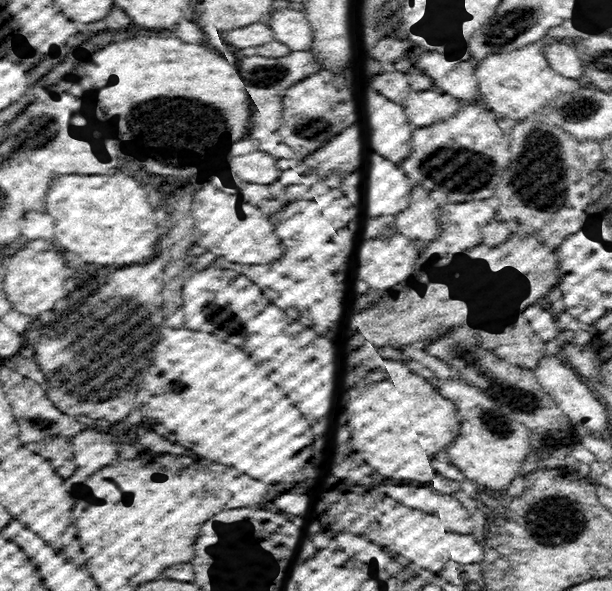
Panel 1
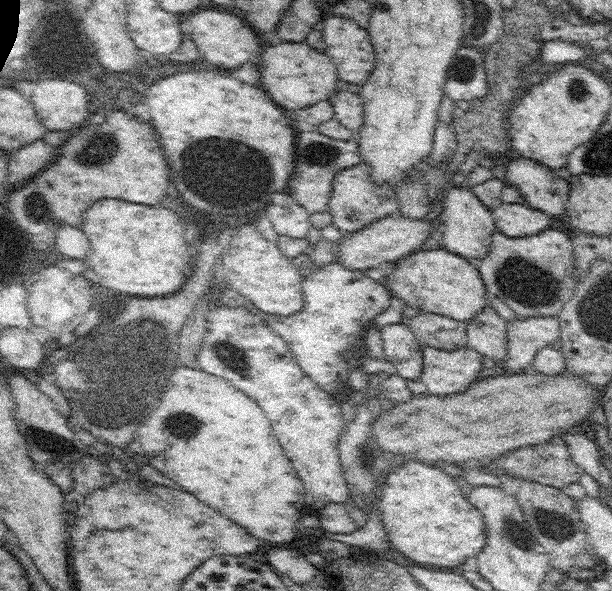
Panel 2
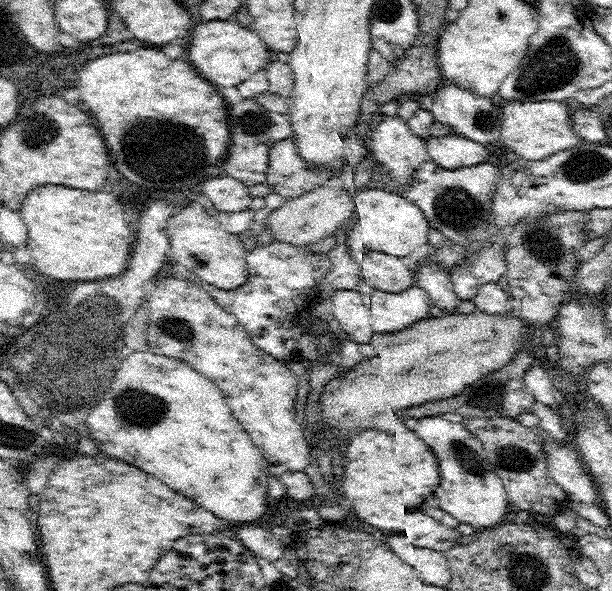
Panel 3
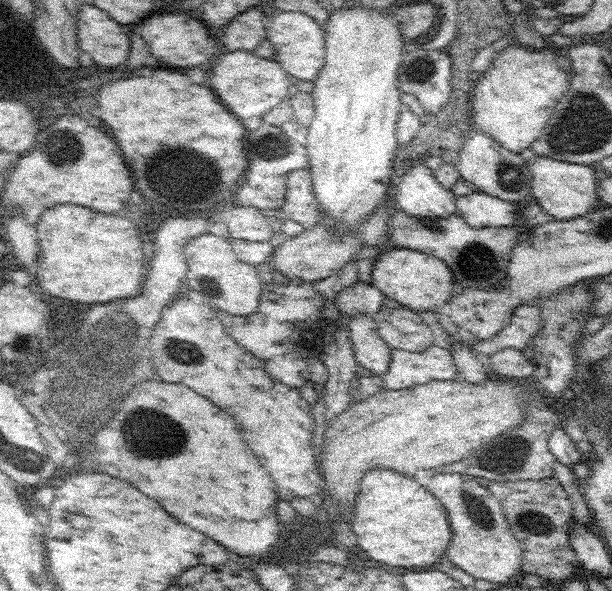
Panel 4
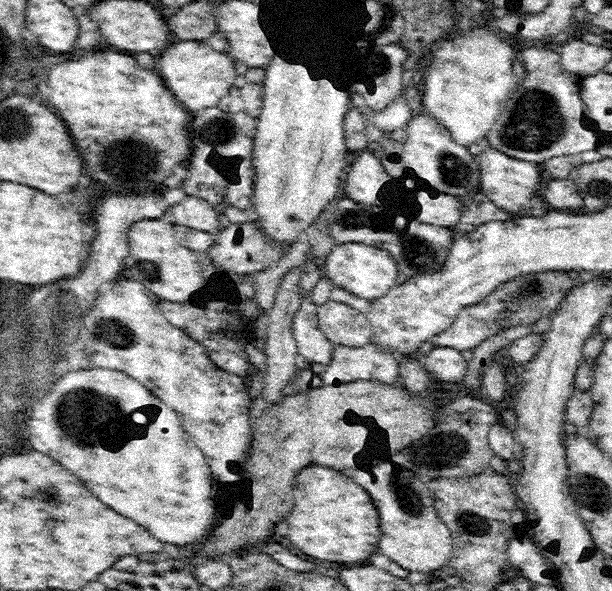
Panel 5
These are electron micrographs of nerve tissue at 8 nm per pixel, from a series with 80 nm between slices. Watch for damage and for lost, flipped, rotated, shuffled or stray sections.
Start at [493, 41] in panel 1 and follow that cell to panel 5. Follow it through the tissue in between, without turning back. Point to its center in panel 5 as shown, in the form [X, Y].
[545, 117]

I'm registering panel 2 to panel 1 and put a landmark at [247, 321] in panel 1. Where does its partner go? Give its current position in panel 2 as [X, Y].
[260, 369]

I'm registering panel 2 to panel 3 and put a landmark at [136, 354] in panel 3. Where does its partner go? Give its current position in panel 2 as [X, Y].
[184, 372]

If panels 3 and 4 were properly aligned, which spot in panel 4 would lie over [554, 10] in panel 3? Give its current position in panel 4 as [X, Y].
[584, 73]

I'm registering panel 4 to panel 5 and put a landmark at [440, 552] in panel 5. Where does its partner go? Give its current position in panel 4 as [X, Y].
[508, 556]

